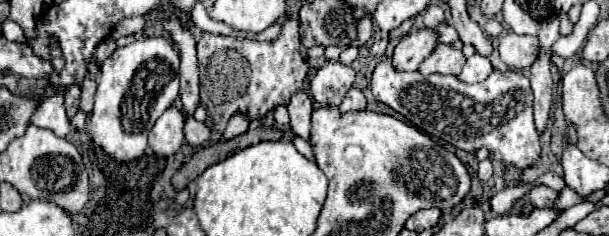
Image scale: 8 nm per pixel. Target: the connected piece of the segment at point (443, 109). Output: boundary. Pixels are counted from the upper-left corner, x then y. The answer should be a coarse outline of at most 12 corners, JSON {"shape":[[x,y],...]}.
{"shape":[[400,72],[370,90],[430,138],[486,148],[506,186],[538,164],[532,88],[520,72],[484,82]]}

